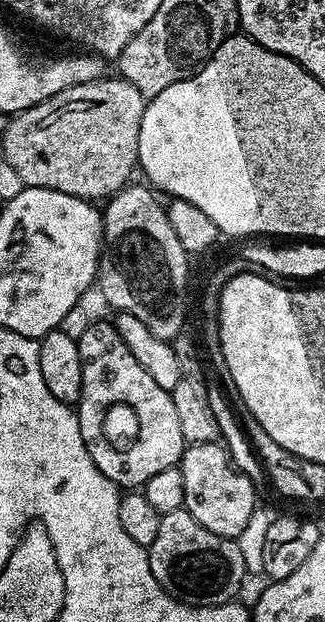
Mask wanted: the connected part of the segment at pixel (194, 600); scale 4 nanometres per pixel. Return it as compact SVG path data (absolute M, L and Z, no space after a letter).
M185 509L163 515L161 529L153 539L153 544L147 547L147 555L149 568L153 568L153 576L161 584L161 588L165 588L167 594L188 606L226 606L238 595L235 593L242 588L243 578L248 577L244 557L241 556L241 548L238 547L236 539L209 532L209 528L197 524L197 520L193 520L193 516Z

